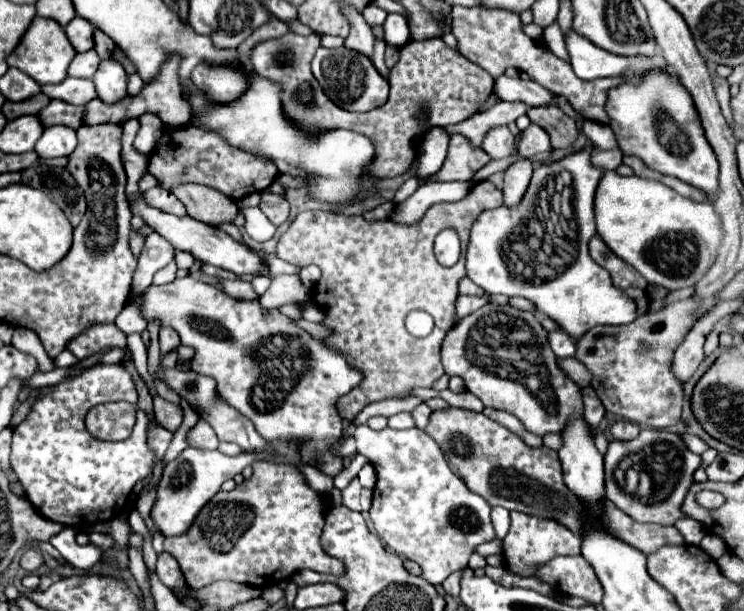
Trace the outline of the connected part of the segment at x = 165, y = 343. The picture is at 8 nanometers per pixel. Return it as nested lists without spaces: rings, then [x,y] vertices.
[[[161,327],[161,331],[159,331],[159,343],[161,343],[161,353],[163,355],[181,345],[177,331],[173,331],[171,327]]]

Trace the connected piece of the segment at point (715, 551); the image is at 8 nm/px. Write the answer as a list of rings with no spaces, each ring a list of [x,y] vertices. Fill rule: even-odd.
[[[707,533],[699,545],[707,555],[711,555],[713,559],[719,559],[719,555],[723,555],[727,551],[727,545],[725,541],[719,537],[719,535],[713,535],[713,533]]]

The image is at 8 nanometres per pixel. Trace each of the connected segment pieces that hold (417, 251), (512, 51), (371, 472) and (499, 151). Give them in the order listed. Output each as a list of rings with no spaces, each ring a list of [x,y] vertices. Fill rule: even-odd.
[[[479,181],[479,183],[473,183],[467,197],[461,201],[431,205],[429,211],[425,213],[425,217],[413,227],[397,225],[389,219],[379,221],[379,223],[367,223],[359,215],[305,211],[305,213],[299,213],[297,219],[289,225],[289,229],[281,235],[279,245],[277,245],[279,259],[283,259],[295,267],[317,265],[323,273],[321,281],[313,287],[313,301],[321,309],[327,311],[327,319],[323,323],[327,327],[335,329],[335,335],[325,341],[331,347],[337,347],[339,351],[343,351],[349,365],[365,371],[365,383],[361,383],[359,387],[349,391],[349,395],[343,395],[337,401],[339,415],[353,421],[365,405],[369,405],[373,401],[381,401],[381,399],[405,397],[407,391],[411,391],[413,387],[431,387],[443,375],[439,351],[441,351],[441,343],[443,343],[447,331],[453,327],[457,285],[467,275],[465,273],[465,249],[467,249],[471,225],[483,211],[497,209],[501,205],[503,205],[503,191],[497,189],[491,181]],[[443,229],[455,229],[461,239],[461,259],[451,269],[441,267],[433,255],[433,239]],[[413,309],[427,311],[435,319],[435,329],[425,339],[417,339],[405,329],[405,317]]]
[[[453,7],[453,27],[451,33],[457,37],[461,55],[467,57],[471,63],[483,67],[491,77],[503,75],[505,69],[515,67],[519,71],[529,73],[529,77],[537,83],[541,83],[545,89],[553,91],[555,95],[565,95],[573,109],[581,111],[587,119],[609,123],[609,117],[605,113],[605,99],[607,91],[619,83],[623,83],[623,77],[607,77],[607,79],[593,79],[593,81],[581,81],[573,73],[571,65],[555,57],[551,51],[541,49],[531,37],[523,33],[519,15],[513,15],[509,11],[501,9],[485,9],[485,7]]]
[[[365,465],[365,467],[361,469],[359,481],[361,481],[361,485],[363,485],[365,489],[373,489],[373,487],[375,487],[375,481],[377,481],[377,479],[375,469],[372,465]]]
[[[501,125],[501,127],[493,127],[487,131],[481,147],[483,151],[487,151],[491,155],[491,159],[503,159],[513,155],[513,133],[509,131],[509,127]]]

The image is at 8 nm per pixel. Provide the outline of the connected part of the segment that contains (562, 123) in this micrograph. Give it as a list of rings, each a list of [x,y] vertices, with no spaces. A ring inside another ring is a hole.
[[[555,105],[529,107],[527,115],[529,115],[531,123],[537,123],[539,127],[543,127],[549,133],[551,145],[555,149],[565,149],[577,139],[577,125],[575,125],[575,121],[569,115],[565,115]]]

